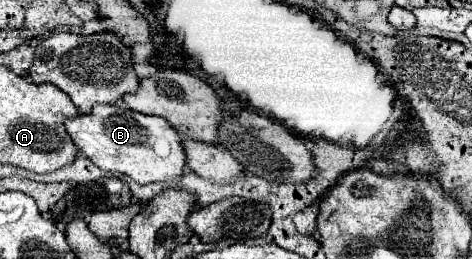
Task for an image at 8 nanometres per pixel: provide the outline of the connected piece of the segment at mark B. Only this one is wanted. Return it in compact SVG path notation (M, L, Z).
M122 101L116 105L94 105L90 115L78 115L64 125L76 147L94 165L106 171L124 173L136 183L172 181L180 179L186 171L186 151L176 127L162 117L130 111Z

